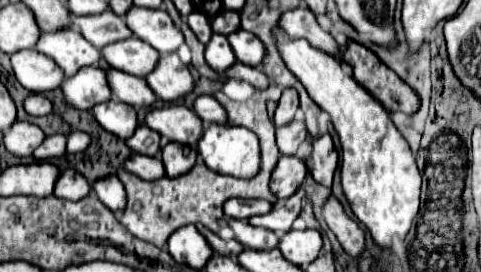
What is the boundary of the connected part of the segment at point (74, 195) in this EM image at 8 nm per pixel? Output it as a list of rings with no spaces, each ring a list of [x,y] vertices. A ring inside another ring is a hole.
[[[63,170],[55,182],[53,194],[63,200],[79,200],[91,192],[91,186],[77,170]]]

